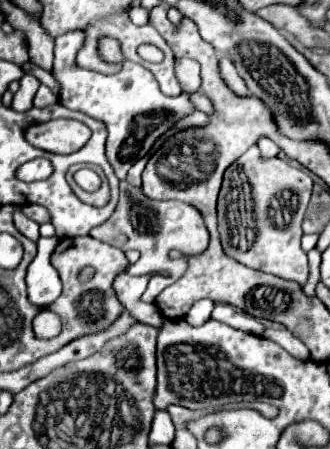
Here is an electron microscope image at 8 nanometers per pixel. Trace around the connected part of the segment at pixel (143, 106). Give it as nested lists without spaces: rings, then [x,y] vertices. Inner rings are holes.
[[[72,31],[56,39],[56,59],[52,75],[60,85],[58,97],[64,107],[82,111],[88,117],[94,117],[106,125],[106,157],[114,167],[116,177],[122,181],[128,169],[152,149],[156,139],[164,135],[170,127],[174,127],[182,117],[192,115],[196,107],[190,101],[192,93],[180,93],[178,97],[164,95],[154,75],[132,61],[126,61],[118,75],[102,75],[76,67],[76,55],[84,39],[84,31]]]

